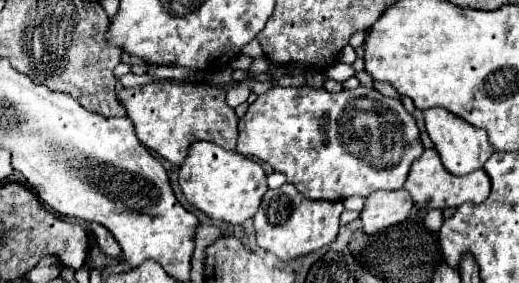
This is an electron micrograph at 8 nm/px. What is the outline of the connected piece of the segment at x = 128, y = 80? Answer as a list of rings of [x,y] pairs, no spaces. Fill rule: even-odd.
[[[130,72],[120,77],[120,83],[124,88],[132,88],[138,85],[144,85],[150,82],[159,82],[159,81],[162,80],[158,78],[154,78],[153,76],[150,76],[147,73],[144,75],[136,75]]]

